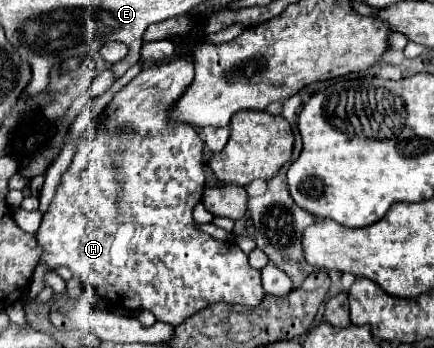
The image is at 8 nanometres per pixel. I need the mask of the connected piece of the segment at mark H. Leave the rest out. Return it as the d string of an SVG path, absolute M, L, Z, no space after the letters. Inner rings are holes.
M174 59L142 69L118 91L110 101L108 119L100 125L98 135L78 145L72 165L62 175L56 195L36 231L36 239L44 249L40 259L50 269L66 265L72 275L80 277L82 283L90 285L114 307L148 309L158 321L174 327L214 303L256 307L266 297L260 271L248 265L248 255L234 241L228 245L194 227L192 209L204 191L204 143L194 129L186 125L172 127L168 123L168 111L192 79L194 63Z

